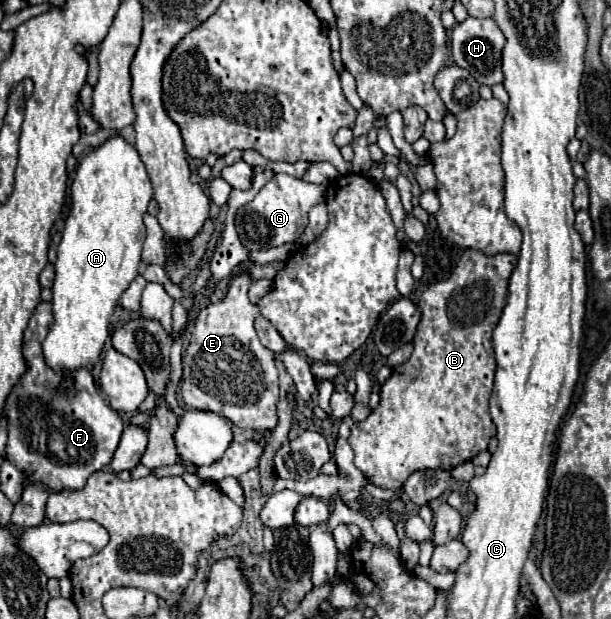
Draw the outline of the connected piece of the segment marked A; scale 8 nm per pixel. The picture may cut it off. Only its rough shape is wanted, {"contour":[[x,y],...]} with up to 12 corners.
{"contour":[[116,133],[80,161],[46,363],[94,365],[138,275],[152,181]]}

